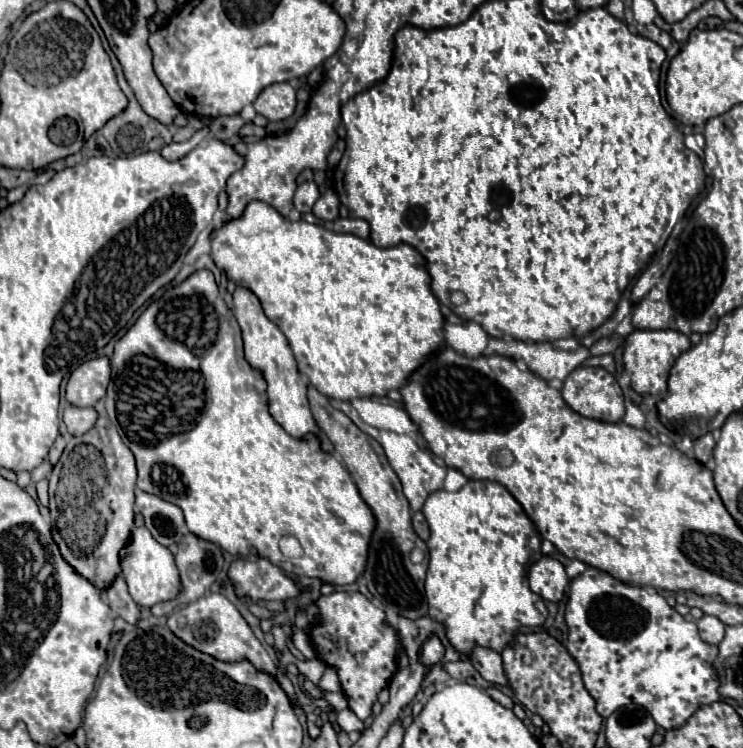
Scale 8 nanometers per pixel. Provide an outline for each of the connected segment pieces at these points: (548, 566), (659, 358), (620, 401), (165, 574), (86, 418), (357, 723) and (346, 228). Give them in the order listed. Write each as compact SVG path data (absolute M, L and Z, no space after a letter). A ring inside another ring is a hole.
M541 556L535 564L531 564L527 578L531 590L549 602L559 602L569 586L563 564L551 556Z
M635 330L625 338L625 352L623 352L623 364L625 372L631 378L631 388L637 394L665 394L667 392L667 378L669 370L673 368L675 360L691 348L691 342L685 334L677 330Z
M579 366L573 370L565 384L563 384L563 400L581 416L603 420L603 422L619 422L625 416L625 398L619 382L613 374L609 374L605 368L591 368L591 366Z
M133 528L131 532L131 540L129 544L123 548L121 552L123 556L123 578L129 586L129 594L131 598L139 604L139 606L153 606L157 602L169 602L173 598L177 598L179 590L181 590L181 580L179 580L179 570L175 566L175 558L173 554L161 546L145 528Z
M67 406L63 420L67 424L69 434L73 436L81 436L87 430L91 430L97 422L97 412L95 408L79 408L79 406Z
M349 710L339 712L337 722L339 722L339 726L341 726L345 732L353 732L353 730L363 732L363 722L361 722L353 712L349 712Z
M341 218L335 222L335 232L357 234L363 240L369 240L369 224L359 218Z

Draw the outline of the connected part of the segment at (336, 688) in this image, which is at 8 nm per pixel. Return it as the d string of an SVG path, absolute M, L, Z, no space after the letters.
M327 668L325 674L321 676L317 688L319 688L319 690L325 690L325 692L341 692L341 684L339 684L337 672L335 672L333 668Z

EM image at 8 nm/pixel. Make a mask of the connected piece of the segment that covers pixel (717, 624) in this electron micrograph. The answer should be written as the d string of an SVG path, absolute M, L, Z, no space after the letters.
M703 616L701 620L697 620L697 628L699 628L701 640L707 644L717 646L725 636L725 624L715 616Z

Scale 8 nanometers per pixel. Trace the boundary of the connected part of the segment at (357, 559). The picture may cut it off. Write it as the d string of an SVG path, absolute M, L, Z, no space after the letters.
M197 270L191 276L187 276L181 284L169 288L159 300L151 302L145 312L137 318L137 322L125 332L123 338L115 344L113 356L111 356L111 384L107 388L105 408L109 414L109 420L117 426L121 440L129 446L137 460L137 486L143 492L155 494L167 502L173 502L179 506L185 514L185 522L189 532L197 534L199 538L213 542L221 546L225 552L233 556L257 556L267 558L271 564L279 566L283 572L293 572L307 578L321 578L323 582L331 586L347 586L353 584L365 570L367 554L369 554L369 542L375 530L375 516L371 508L361 498L353 478L343 468L343 464L331 454L321 450L321 440L315 434L305 434L303 438L293 438L283 430L281 424L275 422L275 418L269 412L269 398L267 398L267 382L261 374L261 370L253 370L243 354L243 340L241 340L241 328L229 310L229 306L223 302L219 288L215 284L211 270Z

